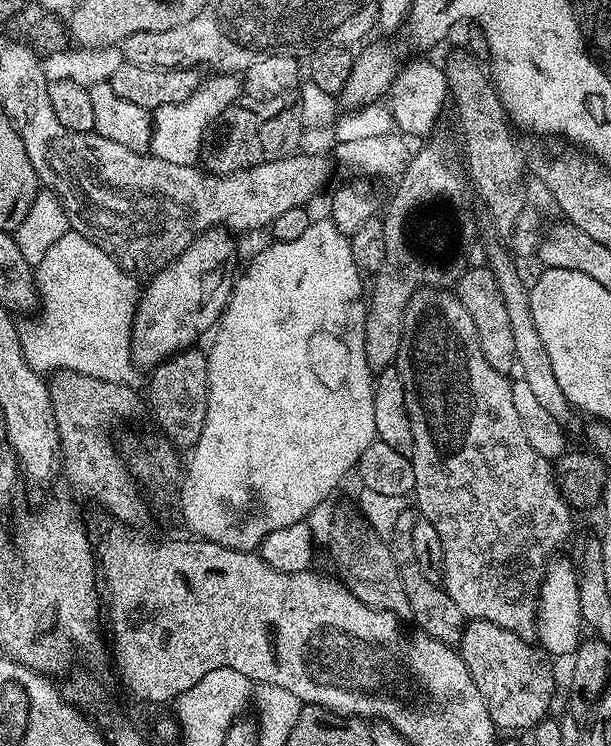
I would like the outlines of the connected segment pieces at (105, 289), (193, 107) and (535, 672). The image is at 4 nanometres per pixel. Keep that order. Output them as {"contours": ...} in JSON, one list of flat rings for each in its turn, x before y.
{"contours":[[[69,231,62,234,62,238,58,238,58,242,54,242,54,246,50,246,50,250,46,250,46,258,42,258,42,262,35,265,36,274,36,294,38,297,38,315,35,317,36,324,19,325,20,345,22,346,22,354,26,358,26,362,30,362,30,366,34,371,41,374,55,374,58,372,77,372,83,376,90,378,102,378,106,382,114,382,115,384,135,385,136,372,138,373,138,365,132,360,132,323,136,317,136,307,140,305,141,285,136,285,137,277,133,273,125,272,123,268,117,264,116,260,110,254,106,254,106,250,99,248,94,241,86,238,82,234]],[[216,74,212,82,205,81,196,89,190,98,182,102,174,102,170,106,158,106,152,112,152,146,151,155,162,158,162,162,174,162,177,166,193,166,200,159,200,150,204,147,210,129,220,119,226,109,231,108,242,96,242,84,235,75]],[[468,620,458,645,460,657,466,662,466,670,470,670,470,678,478,686,486,706,490,710,490,718,497,729,527,728,532,730,541,720,549,715,548,707,552,704,552,695,556,692,556,676,552,673,549,657,535,643,525,637,514,634,502,626,494,626,494,622,485,620]]]}

